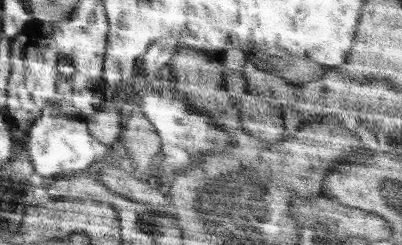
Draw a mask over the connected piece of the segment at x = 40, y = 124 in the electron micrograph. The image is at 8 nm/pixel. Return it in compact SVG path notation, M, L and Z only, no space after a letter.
M59 103L47 105L47 111L42 111L41 116L34 121L32 129L26 135L26 149L29 149L27 155L31 157L31 165L35 165L35 173L41 177L83 171L91 163L100 162L109 153L107 145L92 137L84 120L79 115L70 115L64 111L63 105Z

